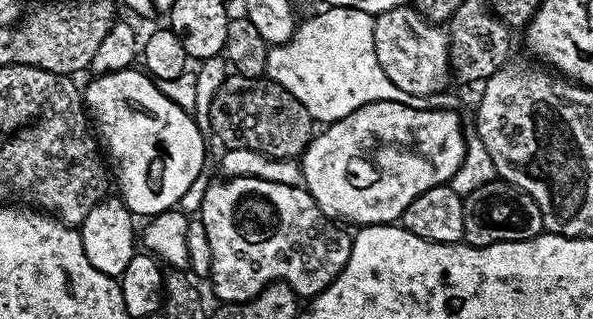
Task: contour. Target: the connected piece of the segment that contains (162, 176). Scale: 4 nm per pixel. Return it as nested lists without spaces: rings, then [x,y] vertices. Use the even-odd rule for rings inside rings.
[[[131,66],[119,72],[95,75],[95,80],[85,85],[84,103],[96,125],[101,143],[110,147],[110,156],[118,163],[118,188],[122,191],[122,203],[135,217],[151,218],[161,212],[177,209],[180,204],[178,200],[189,194],[190,187],[197,182],[206,164],[206,142],[197,122],[193,120],[195,117],[189,111],[186,113],[176,101],[169,100],[145,71],[137,72],[136,69]]]

